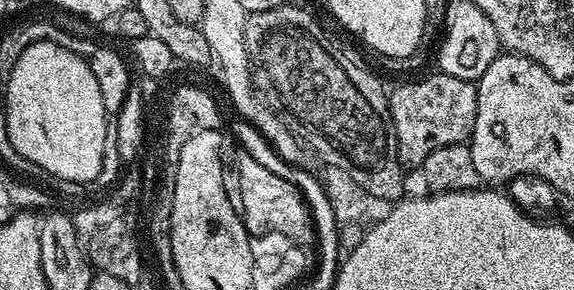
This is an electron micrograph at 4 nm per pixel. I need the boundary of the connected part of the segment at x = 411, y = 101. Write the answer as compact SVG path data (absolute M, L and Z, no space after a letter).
M433 73L433 77L408 81L391 90L388 99L388 110L392 112L392 126L396 132L398 159L405 167L423 166L430 151L447 145L459 145L472 136L478 107L475 84L449 73Z

